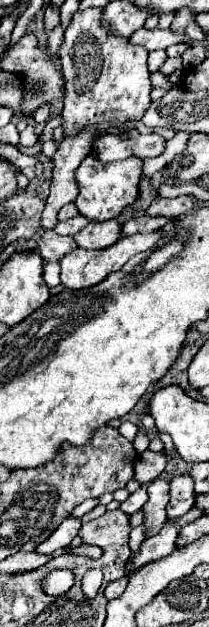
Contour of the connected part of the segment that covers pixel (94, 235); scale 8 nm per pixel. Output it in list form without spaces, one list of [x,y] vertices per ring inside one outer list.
[[[115,220],[109,222],[89,222],[81,232],[75,234],[75,242],[81,248],[89,250],[105,250],[113,246],[117,240],[121,240],[121,224]]]

